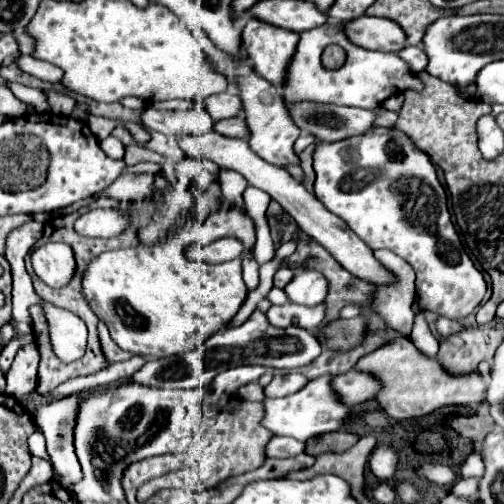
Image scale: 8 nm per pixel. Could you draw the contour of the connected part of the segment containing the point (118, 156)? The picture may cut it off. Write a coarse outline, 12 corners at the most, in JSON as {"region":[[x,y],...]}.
{"region":[[114,136],[100,140],[102,148],[110,158],[122,160],[124,146]]}

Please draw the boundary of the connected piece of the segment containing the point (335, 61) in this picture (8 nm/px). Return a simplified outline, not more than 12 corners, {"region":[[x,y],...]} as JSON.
{"region":[[328,46],[322,54],[326,68],[340,68],[346,54],[340,46]]}

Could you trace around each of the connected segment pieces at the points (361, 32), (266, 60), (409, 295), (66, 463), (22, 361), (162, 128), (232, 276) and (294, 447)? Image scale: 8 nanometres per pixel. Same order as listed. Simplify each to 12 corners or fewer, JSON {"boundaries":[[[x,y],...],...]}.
{"boundaries":[[[360,16],[346,24],[358,46],[400,52],[406,32],[390,18]],[[250,18],[242,52],[274,86],[296,52],[298,34]],[[374,250],[400,274],[378,290],[372,308],[408,336],[414,322],[414,270],[390,250]],[[76,402],[40,406],[36,424],[70,488],[82,480],[72,446]],[[22,346],[6,374],[6,394],[20,400],[36,390],[40,352]],[[146,108],[146,128],[168,138],[208,134],[214,120],[204,108],[190,112]],[[228,208],[158,246],[112,250],[82,282],[122,350],[200,348],[248,294],[240,260],[188,246],[254,222]],[[274,436],[266,446],[268,458],[302,454],[306,444]]]}

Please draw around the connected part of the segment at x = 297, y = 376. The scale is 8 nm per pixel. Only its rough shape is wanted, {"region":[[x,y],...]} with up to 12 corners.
{"region":[[300,372],[278,374],[264,388],[266,398],[288,396],[306,386]]}

